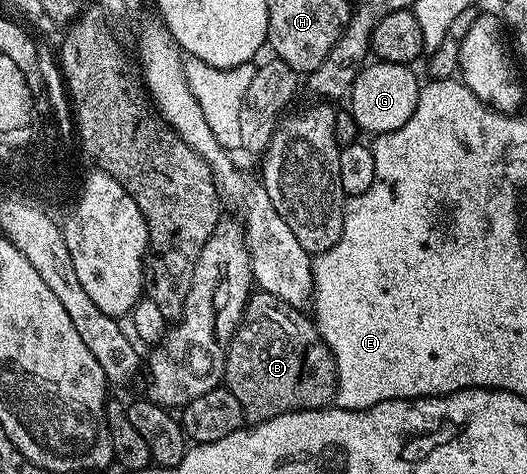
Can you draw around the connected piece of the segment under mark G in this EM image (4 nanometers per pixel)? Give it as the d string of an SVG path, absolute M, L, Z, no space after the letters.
M380 60L371 62L362 67L358 77L355 79L351 90L348 94L348 110L355 119L356 126L359 130L370 132L370 135L384 134L392 132L394 129L401 128L402 125L410 119L414 108L418 103L420 96L421 82L418 81L414 70L409 64L396 62L382 62Z

